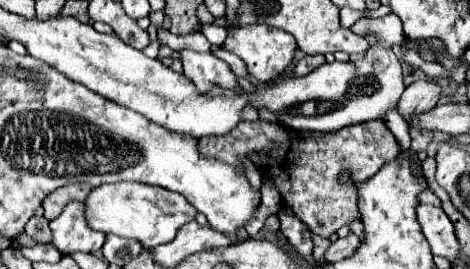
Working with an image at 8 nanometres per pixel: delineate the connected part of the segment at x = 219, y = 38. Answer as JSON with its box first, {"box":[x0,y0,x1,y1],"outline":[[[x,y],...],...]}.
{"box":[202,25,228,47],"outline":[[[204,25],[204,27],[202,27],[202,33],[206,35],[206,39],[208,39],[212,45],[220,47],[220,45],[224,43],[226,35],[228,35],[228,29],[226,29],[226,27],[218,27],[218,25]]]}

